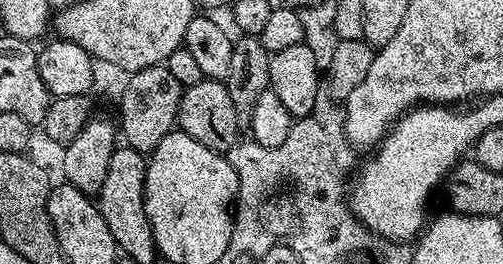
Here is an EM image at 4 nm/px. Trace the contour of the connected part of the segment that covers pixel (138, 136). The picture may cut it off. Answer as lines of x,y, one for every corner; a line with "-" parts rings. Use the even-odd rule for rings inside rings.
166,64
150,65
144,69
134,70
129,79
129,87
123,98
117,102
119,117
117,125
121,130
121,137
125,140
126,148
135,149
138,153
150,155
176,128
179,119
179,104
183,98
184,86
169,75

